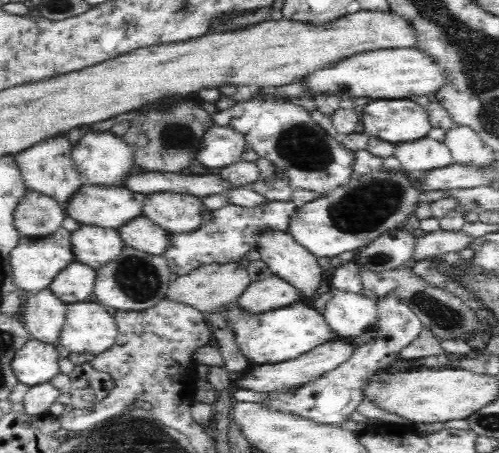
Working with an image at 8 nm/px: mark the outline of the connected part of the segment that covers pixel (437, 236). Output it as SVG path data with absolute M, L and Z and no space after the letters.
M440 229L427 234L418 234L413 260L419 262L433 255L459 254L463 249L471 248L471 245L475 243L474 239L462 230L443 231Z

